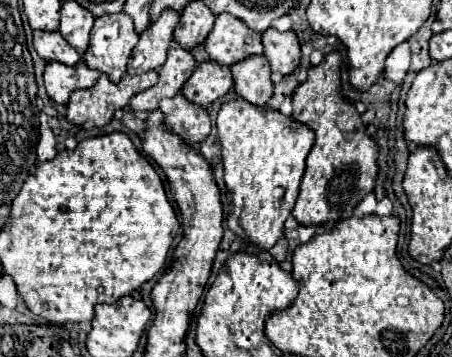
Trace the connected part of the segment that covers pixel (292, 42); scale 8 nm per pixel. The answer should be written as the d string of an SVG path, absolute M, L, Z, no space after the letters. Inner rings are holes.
M275 28L265 30L263 46L265 46L265 56L269 58L273 72L291 74L297 70L301 60L301 46L293 30L287 30L287 32L279 32Z

